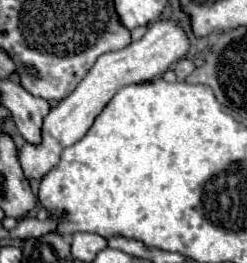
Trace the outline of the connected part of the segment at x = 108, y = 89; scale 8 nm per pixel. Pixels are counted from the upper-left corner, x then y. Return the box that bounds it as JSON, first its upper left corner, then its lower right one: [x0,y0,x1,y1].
[20,21,188,181]

